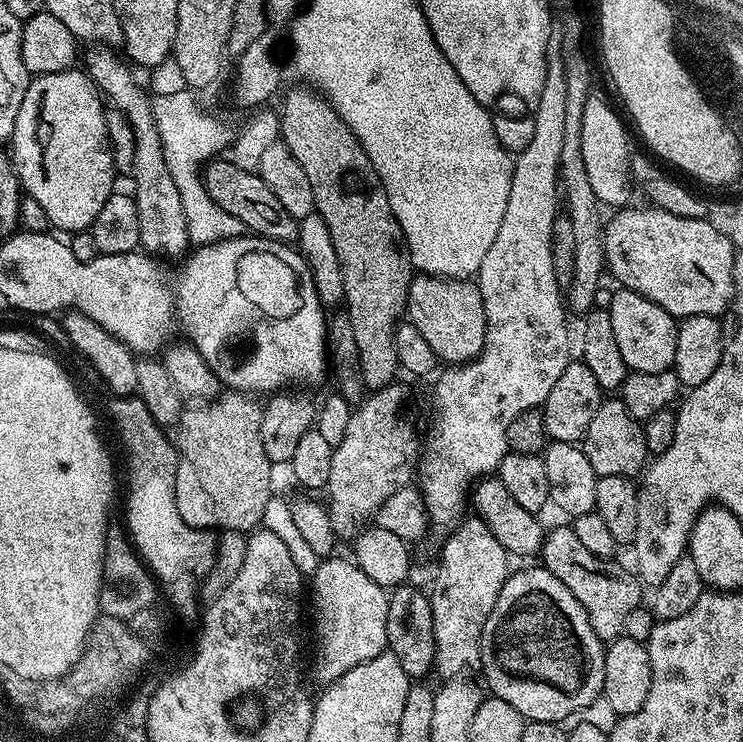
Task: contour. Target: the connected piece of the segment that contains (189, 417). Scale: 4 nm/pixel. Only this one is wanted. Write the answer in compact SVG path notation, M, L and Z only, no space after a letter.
M224 390L215 398L185 407L180 415L178 459L176 461L176 505L182 522L209 530L238 530L251 533L264 519L266 502L274 495L272 472L274 465L266 458L262 447L262 414L264 409L255 395Z

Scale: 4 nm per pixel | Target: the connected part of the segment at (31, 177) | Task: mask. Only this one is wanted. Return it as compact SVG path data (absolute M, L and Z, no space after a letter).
M67 68L58 74L35 77L22 98L10 147L16 179L26 195L46 210L49 225L53 229L61 228L56 230L64 234L91 229L94 218L98 218L102 206L106 206L106 198L113 194L112 179L117 179L118 173L112 162L112 144L108 140L106 104L87 71Z

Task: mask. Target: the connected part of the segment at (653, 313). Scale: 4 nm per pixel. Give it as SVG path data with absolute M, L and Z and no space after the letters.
M625 287L614 291L608 313L614 329L614 339L618 341L618 350L622 353L622 362L626 362L629 370L658 374L672 368L674 350L678 347L677 317L662 310L658 302L650 302L650 298L642 298L642 294L631 292Z

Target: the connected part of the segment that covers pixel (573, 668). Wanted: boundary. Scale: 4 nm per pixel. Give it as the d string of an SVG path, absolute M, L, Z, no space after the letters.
M543 566L524 568L521 572L513 571L509 575L507 582L502 586L502 594L498 594L498 602L494 602L494 610L490 610L490 618L486 618L486 626L482 630L480 643L479 667L484 668L484 676L488 679L487 691L493 696L502 698L502 702L510 702L510 706L514 706L514 710L518 710L518 714L522 714L525 721L537 720L554 724L563 722L570 714L590 706L590 702L601 699L604 690L605 647L605 641L600 640L598 634L594 634L594 626L590 626L590 618L586 610L582 610L582 602L578 602L578 598L574 598L574 594L570 594L570 590L566 590L566 586L562 586L562 582L558 582L558 578L554 578L554 574L550 574L548 568Z

